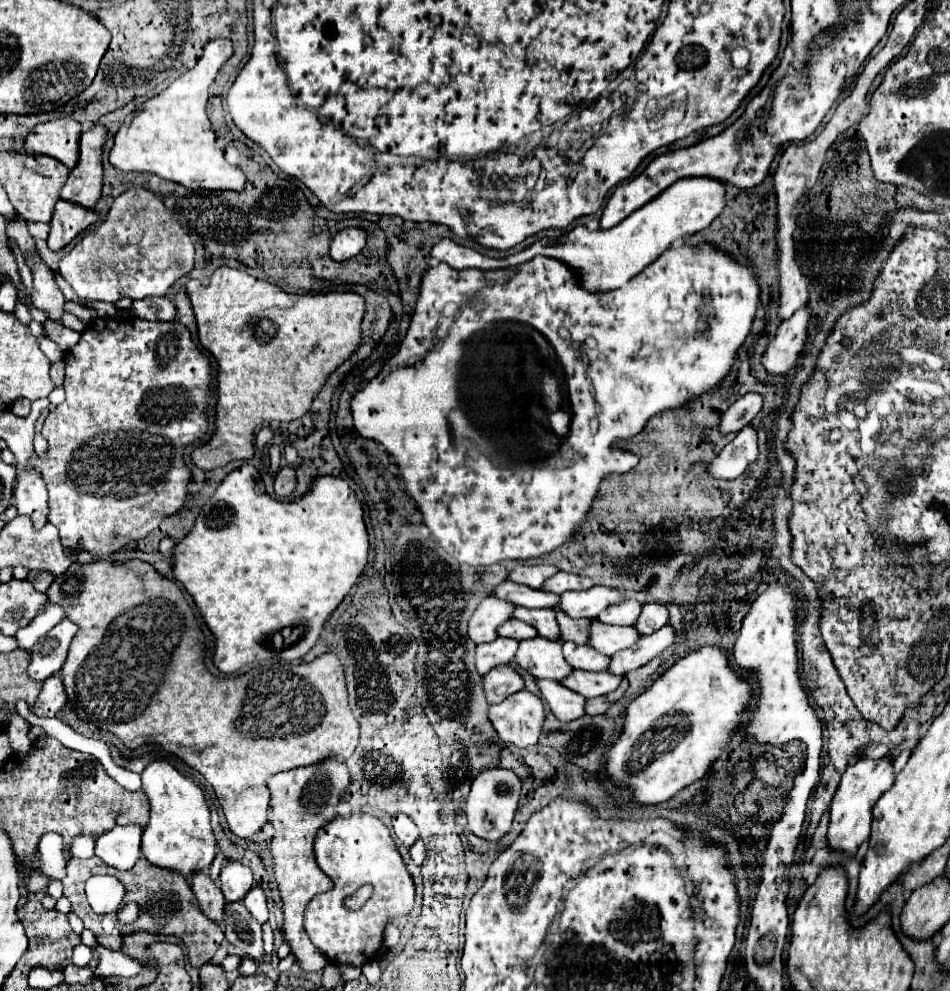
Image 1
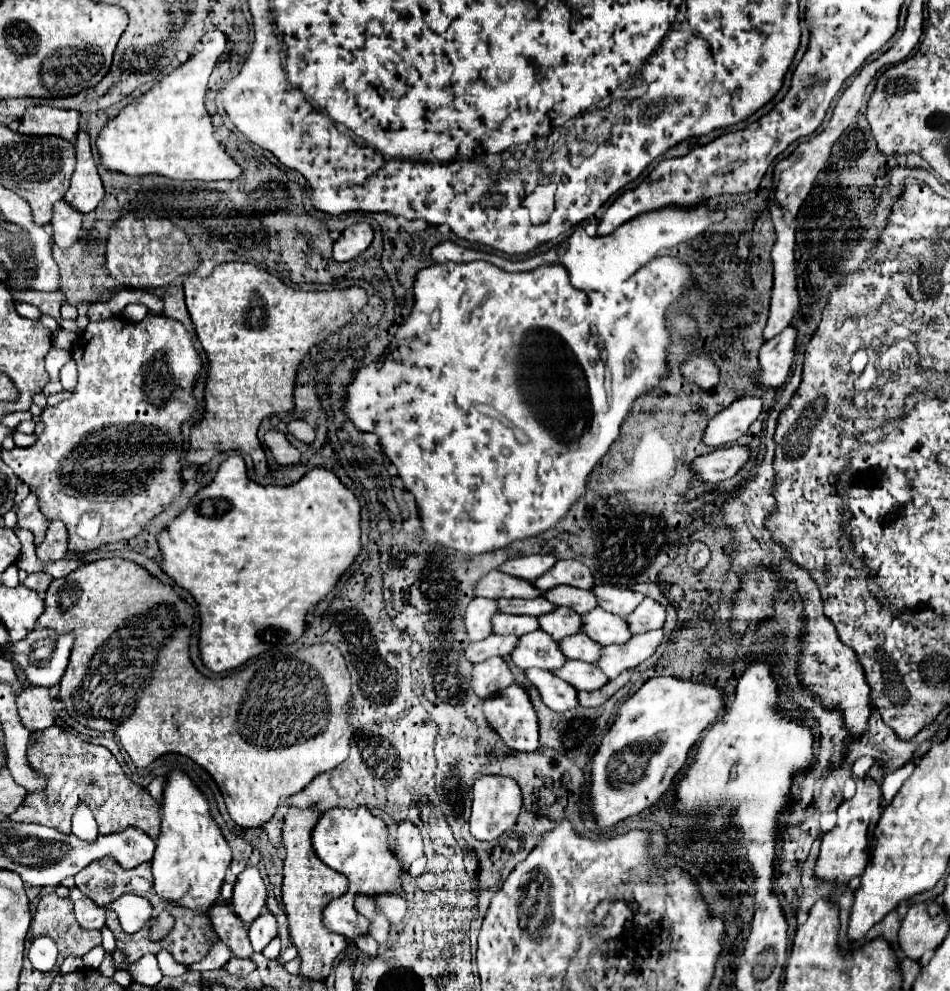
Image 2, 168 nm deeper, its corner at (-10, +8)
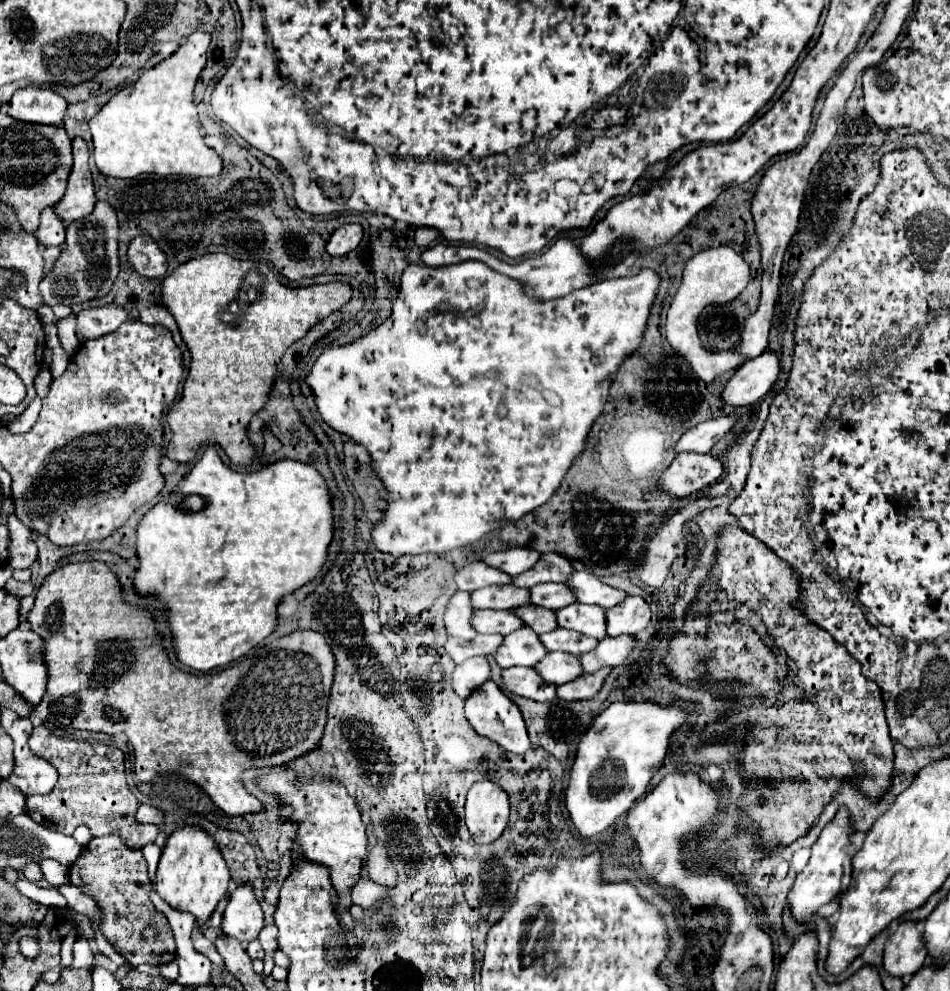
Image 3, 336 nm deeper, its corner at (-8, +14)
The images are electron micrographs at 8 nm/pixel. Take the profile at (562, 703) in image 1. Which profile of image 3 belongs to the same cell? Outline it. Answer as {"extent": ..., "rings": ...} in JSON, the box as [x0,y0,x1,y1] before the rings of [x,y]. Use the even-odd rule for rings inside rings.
{"extent":[502,666,556,702],"rings":[[[514,666],[514,668],[504,668],[502,670],[502,682],[504,688],[522,696],[530,698],[534,702],[552,702],[556,700],[556,686],[546,684],[534,668],[526,666]]]}

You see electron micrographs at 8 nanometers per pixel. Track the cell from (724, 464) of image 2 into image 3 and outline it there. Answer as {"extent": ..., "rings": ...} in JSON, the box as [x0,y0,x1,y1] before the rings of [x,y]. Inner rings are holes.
{"extent":[658,452,722,498],"rings":[[[680,452],[674,462],[660,474],[658,488],[672,498],[686,498],[716,482],[722,474],[722,462],[712,454]]]}

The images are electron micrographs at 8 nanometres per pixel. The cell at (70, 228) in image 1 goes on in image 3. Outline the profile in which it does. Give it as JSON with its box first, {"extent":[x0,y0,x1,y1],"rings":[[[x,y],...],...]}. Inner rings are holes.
{"extent":[36,208,64,246],"rings":[[[46,208],[40,216],[40,226],[36,230],[36,240],[40,246],[60,246],[64,244],[64,222],[56,216],[54,208]]]}

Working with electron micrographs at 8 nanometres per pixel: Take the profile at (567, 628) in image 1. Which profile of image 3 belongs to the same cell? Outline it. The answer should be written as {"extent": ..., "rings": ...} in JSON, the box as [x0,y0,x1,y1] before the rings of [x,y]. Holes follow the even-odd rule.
{"extent":[514,604,558,634],"rings":[[[534,604],[514,608],[514,614],[524,622],[524,626],[530,626],[536,634],[544,634],[544,632],[558,628],[554,612],[540,608],[540,606],[534,606]]]}

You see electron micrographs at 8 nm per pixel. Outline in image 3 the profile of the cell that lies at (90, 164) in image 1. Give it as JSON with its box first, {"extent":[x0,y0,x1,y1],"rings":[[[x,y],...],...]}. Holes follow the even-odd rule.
{"extent":[54,138,96,224],"rings":[[[76,138],[72,142],[72,150],[74,150],[74,166],[68,178],[68,188],[64,198],[54,206],[56,216],[60,216],[64,224],[88,216],[96,204],[92,174],[88,168],[88,156],[90,156],[88,144],[82,138]]]}

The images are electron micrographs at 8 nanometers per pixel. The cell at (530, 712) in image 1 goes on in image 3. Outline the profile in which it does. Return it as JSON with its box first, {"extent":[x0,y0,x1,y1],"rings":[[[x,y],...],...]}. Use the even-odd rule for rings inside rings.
{"extent":[464,680,532,754],"rings":[[[492,680],[484,682],[480,688],[476,688],[476,690],[466,698],[464,714],[466,714],[466,720],[470,722],[472,730],[474,730],[478,736],[484,736],[484,738],[494,740],[498,746],[502,746],[502,748],[508,750],[508,752],[524,754],[524,752],[532,746],[520,710],[516,708],[516,704],[512,704],[512,700],[510,700]]]}

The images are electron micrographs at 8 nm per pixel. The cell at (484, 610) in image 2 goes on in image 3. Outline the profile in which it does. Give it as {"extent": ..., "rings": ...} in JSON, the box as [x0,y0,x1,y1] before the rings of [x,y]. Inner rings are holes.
{"extent":[444,592,476,640],"rings":[[[456,592],[444,612],[444,626],[446,632],[454,638],[472,640],[476,636],[476,630],[470,626],[470,618],[474,614],[474,608],[470,606],[470,594],[468,592]]]}

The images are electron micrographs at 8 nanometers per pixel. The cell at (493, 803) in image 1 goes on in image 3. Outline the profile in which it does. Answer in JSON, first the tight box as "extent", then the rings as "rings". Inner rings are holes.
{"extent":[466,782,510,844],"rings":[[[476,782],[466,798],[466,826],[478,844],[494,842],[506,828],[510,814],[508,794],[494,782]]]}

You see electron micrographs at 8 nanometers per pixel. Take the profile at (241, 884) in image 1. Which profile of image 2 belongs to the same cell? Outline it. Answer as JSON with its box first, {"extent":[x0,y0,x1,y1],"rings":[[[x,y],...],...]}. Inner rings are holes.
{"extent":[232,866,266,922],"rings":[[[246,866],[242,874],[238,874],[238,880],[234,884],[232,894],[232,906],[234,912],[244,920],[252,922],[262,914],[266,904],[266,886],[256,866]]]}

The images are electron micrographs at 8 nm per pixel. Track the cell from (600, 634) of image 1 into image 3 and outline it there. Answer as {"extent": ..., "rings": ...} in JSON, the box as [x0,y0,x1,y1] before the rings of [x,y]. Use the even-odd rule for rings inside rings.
{"extent":[556,604,606,640],"rings":[[[568,604],[568,608],[556,610],[556,620],[560,628],[576,630],[586,636],[594,636],[596,640],[606,638],[606,620],[604,608],[588,606],[588,604]]]}

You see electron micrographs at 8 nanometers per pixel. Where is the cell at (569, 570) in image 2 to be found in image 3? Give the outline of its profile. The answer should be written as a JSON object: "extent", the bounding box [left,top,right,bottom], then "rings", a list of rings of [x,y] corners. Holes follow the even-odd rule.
{"extent":[512,552,574,588],"rings":[[[546,552],[540,556],[534,568],[524,572],[522,576],[512,578],[512,584],[520,588],[532,588],[540,582],[564,582],[572,572],[574,568],[566,556],[556,552]]]}

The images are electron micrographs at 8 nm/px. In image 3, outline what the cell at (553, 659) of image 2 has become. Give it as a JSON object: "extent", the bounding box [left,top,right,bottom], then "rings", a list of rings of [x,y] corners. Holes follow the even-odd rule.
{"extent":[494,626,546,668],"rings":[[[522,626],[520,630],[504,636],[504,642],[500,644],[494,658],[500,668],[510,668],[510,666],[534,666],[544,656],[546,648],[538,640],[538,634],[532,632],[532,628]]]}

